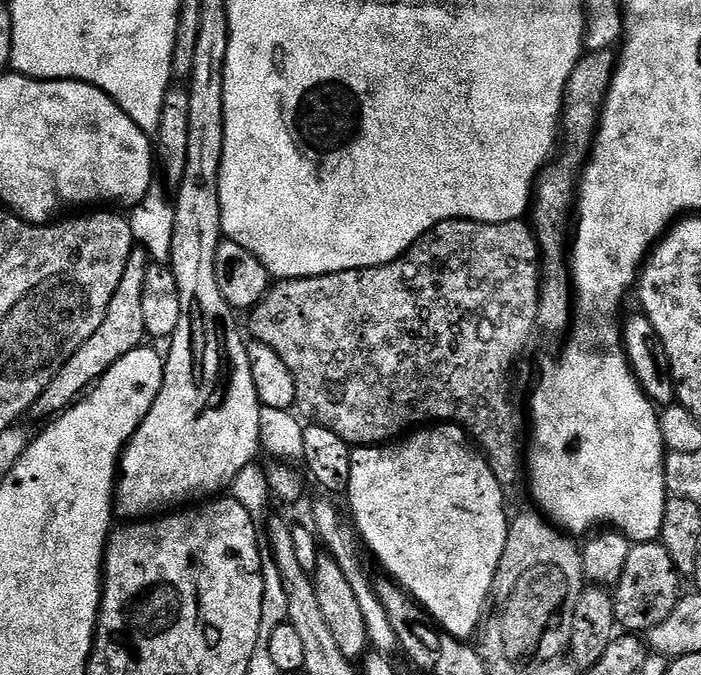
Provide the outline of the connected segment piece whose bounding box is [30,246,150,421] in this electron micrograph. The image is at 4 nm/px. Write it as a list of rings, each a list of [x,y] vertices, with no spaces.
[[[133,247],[130,258],[126,262],[126,270],[122,274],[122,282],[118,282],[118,290],[114,290],[114,298],[110,298],[110,306],[106,310],[106,316],[102,318],[102,324],[86,342],[73,354],[61,368],[56,371],[54,378],[42,394],[32,403],[30,416],[36,420],[47,421],[55,418],[69,408],[77,398],[85,395],[95,385],[97,380],[101,380],[126,354],[130,354],[135,348],[141,347],[145,343],[146,333],[142,320],[142,292],[143,280],[150,265],[148,253],[143,247]]]

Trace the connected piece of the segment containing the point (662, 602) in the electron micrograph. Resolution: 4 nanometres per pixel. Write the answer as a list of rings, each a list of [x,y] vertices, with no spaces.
[[[661,542],[633,543],[628,550],[626,566],[622,566],[620,581],[614,585],[612,596],[615,623],[628,634],[647,634],[657,628],[674,610],[682,598],[682,576],[677,572],[666,546]]]

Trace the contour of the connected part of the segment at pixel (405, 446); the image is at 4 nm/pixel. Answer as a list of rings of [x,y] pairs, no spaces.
[[[441,422],[427,430],[413,431],[409,440],[401,439],[387,446],[353,447],[346,499],[365,546],[389,572],[385,573],[443,631],[455,640],[468,642],[481,627],[484,603],[487,600],[489,603],[498,580],[510,523],[509,517],[504,517],[505,493],[488,468],[487,460],[466,443],[459,424]]]

